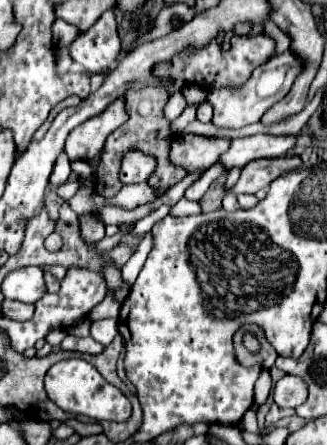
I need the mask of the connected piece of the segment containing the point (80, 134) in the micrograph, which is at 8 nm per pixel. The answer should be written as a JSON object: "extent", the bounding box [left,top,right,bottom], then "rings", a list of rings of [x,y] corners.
{"extent":[64,100,128,162],"rings":[[[116,100],[102,114],[76,126],[74,132],[70,132],[70,138],[66,138],[64,146],[64,152],[68,154],[70,162],[92,160],[94,156],[98,156],[110,132],[122,126],[126,118],[128,114],[124,110],[124,100]]]}

